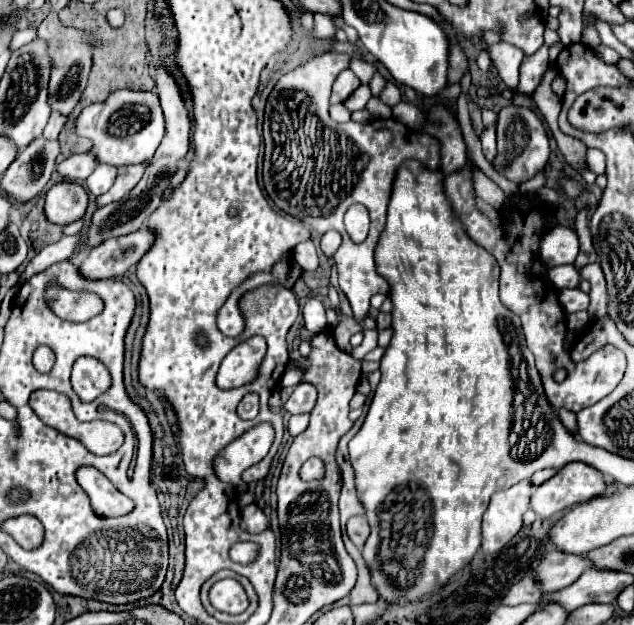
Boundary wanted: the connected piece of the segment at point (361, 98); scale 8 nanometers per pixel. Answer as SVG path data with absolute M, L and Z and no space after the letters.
M362 84L358 90L354 90L354 92L344 100L344 106L346 106L350 112L356 112L356 110L362 110L368 100L370 100L370 88Z

